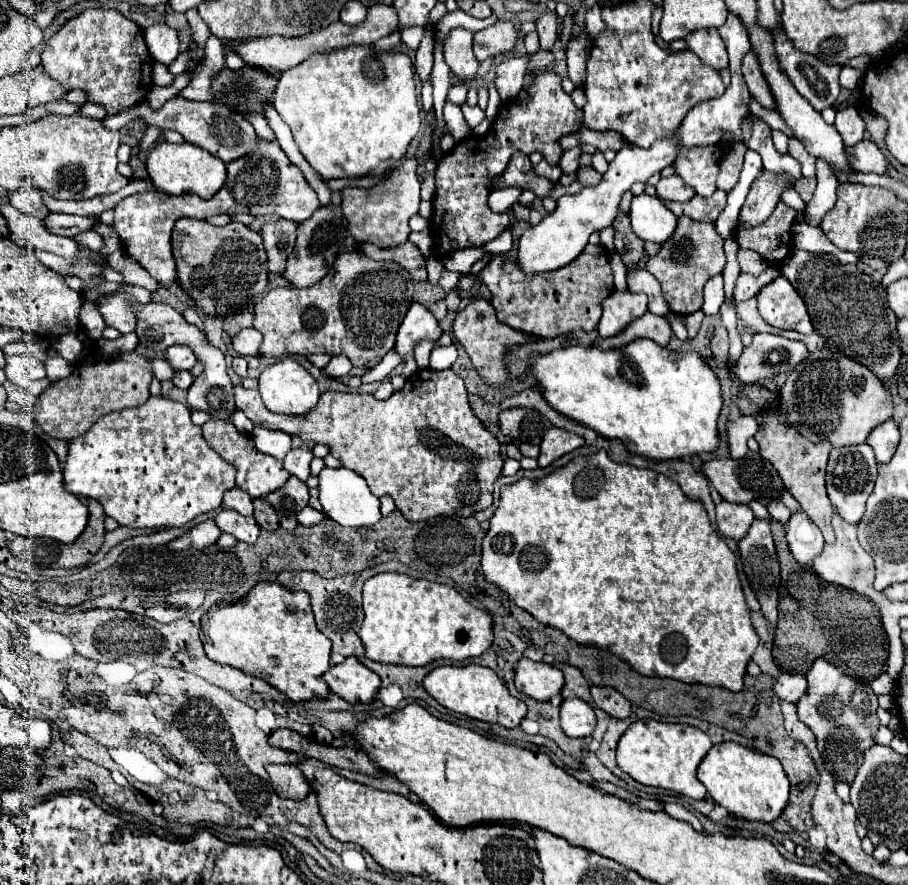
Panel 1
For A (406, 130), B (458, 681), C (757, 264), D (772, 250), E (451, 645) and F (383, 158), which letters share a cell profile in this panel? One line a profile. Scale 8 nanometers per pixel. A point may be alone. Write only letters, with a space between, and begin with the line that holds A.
A F
B
C
D
E

